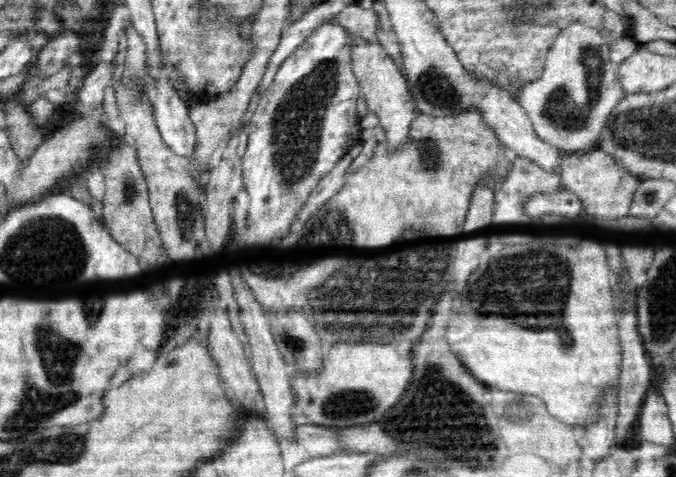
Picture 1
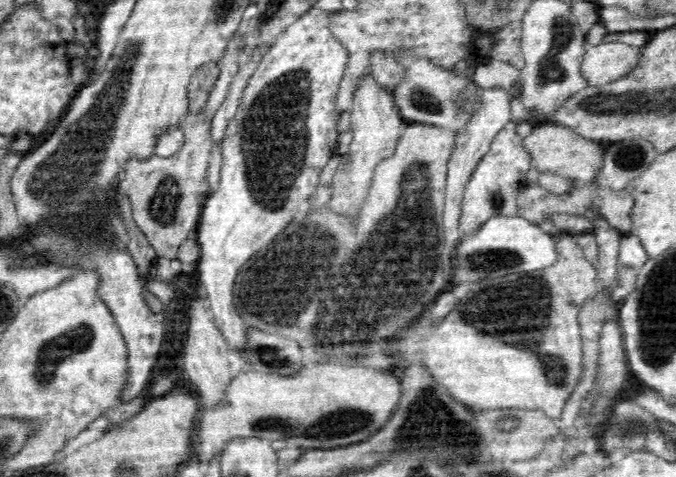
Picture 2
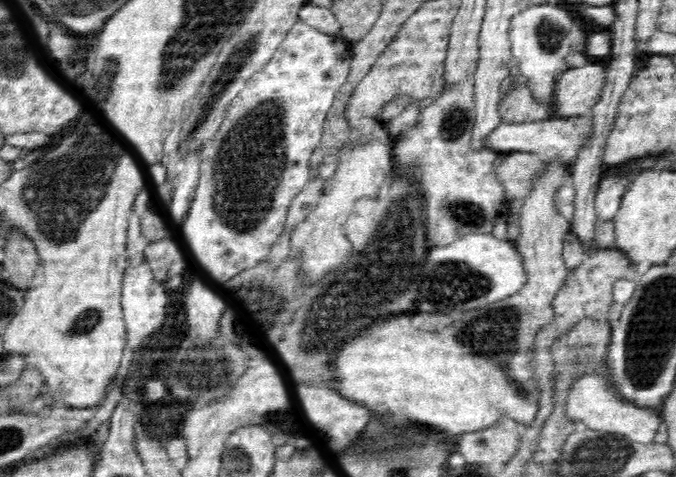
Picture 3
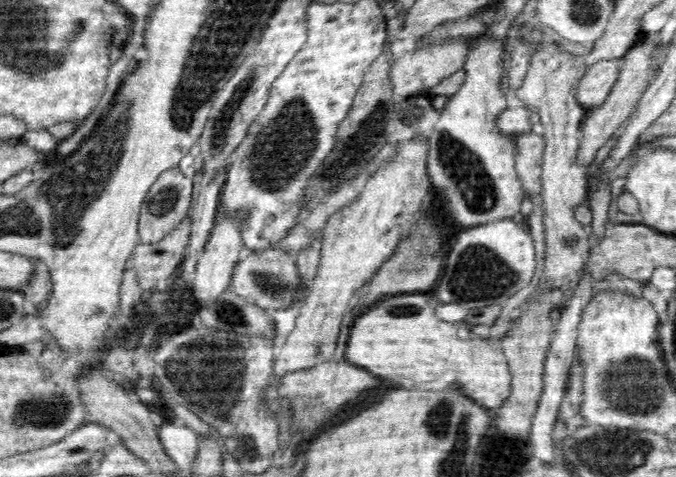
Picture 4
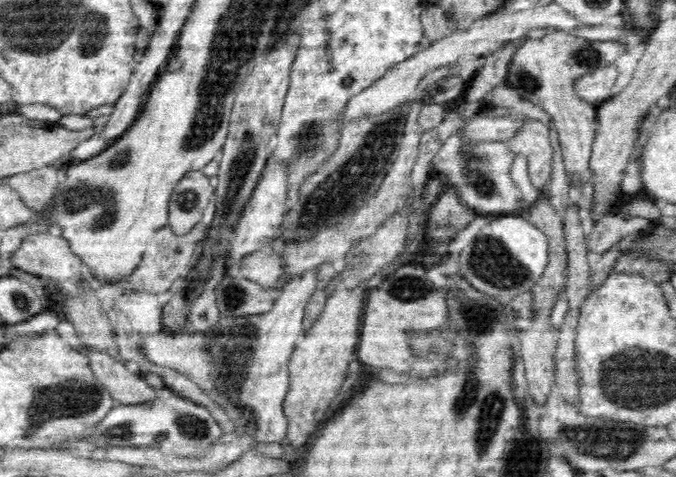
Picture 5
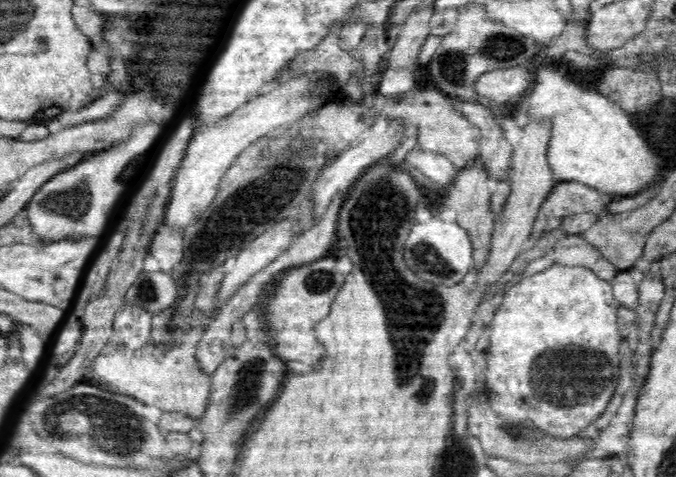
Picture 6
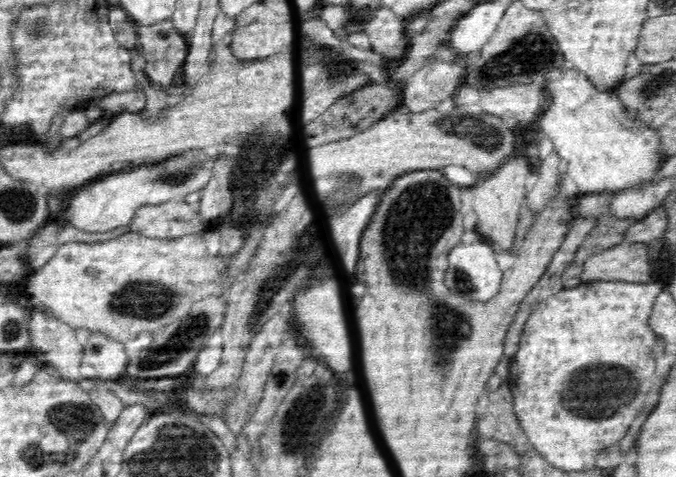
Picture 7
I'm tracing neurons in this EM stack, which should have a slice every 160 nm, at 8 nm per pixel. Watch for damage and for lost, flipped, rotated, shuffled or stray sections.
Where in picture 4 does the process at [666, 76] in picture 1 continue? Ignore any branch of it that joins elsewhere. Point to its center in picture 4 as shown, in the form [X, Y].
[596, 85]

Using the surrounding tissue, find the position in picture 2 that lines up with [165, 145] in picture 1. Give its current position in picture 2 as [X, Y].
[145, 142]

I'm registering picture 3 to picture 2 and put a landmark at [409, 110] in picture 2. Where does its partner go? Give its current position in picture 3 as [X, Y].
[396, 126]

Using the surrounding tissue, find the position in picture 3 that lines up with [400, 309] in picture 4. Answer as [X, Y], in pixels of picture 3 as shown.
[369, 322]

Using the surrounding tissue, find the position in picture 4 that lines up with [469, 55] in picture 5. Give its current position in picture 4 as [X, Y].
[445, 51]

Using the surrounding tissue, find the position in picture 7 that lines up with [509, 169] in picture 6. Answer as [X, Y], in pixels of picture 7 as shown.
[548, 184]

